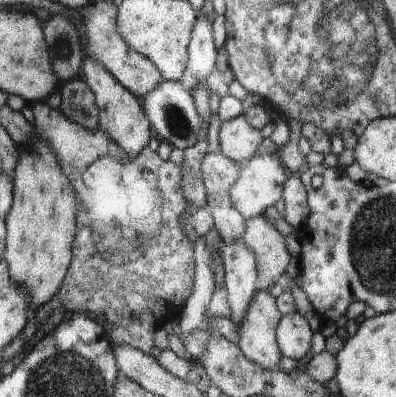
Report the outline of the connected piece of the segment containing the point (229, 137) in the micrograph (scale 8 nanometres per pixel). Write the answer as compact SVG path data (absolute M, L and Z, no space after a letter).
M244 115L221 121L219 127L221 153L235 163L249 162L264 140L260 130L253 126Z

